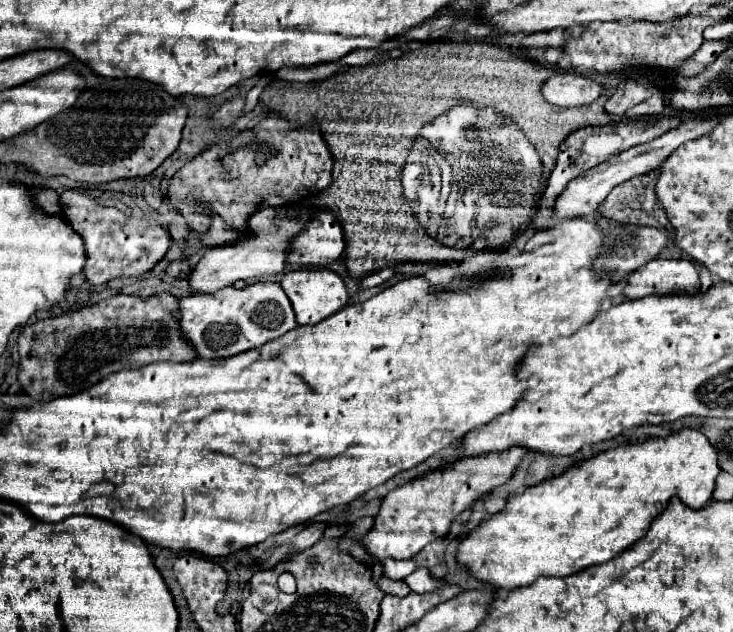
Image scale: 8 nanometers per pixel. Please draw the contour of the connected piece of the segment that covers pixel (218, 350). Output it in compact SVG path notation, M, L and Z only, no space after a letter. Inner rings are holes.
M255 283L245 289L225 287L215 295L189 295L173 311L181 335L199 359L221 359L261 347L297 327L293 307L279 283Z

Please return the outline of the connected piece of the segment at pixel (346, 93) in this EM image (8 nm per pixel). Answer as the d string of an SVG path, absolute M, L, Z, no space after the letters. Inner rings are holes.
M449 41L449 43L423 43L423 47L409 51L397 59L387 59L379 63L369 63L363 67L351 67L343 75L329 77L319 83L279 83L275 87L265 87L261 93L261 103L269 111L277 111L279 117L285 117L287 121L297 123L297 129L301 127L319 127L329 153L335 161L335 187L327 187L323 195L329 195L325 199L325 207L333 211L333 203L341 207L341 203L349 203L349 207L357 207L361 213L409 213L409 205L403 199L401 189L401 167L407 159L407 153L415 141L415 135L419 129L435 119L437 115L443 115L453 105L459 103L473 103L479 107L491 105L495 109L505 111L507 117L511 117L525 135L533 141L537 147L543 167L547 173L553 171L557 161L559 145L567 135L573 131L587 127L587 125L607 125L609 113L603 109L605 97L599 97L597 103L581 107L581 109L557 109L545 103L541 95L541 81L551 77L551 73L561 71L547 65L537 65L523 57L523 53L513 49L501 49L493 43L479 43L479 41Z

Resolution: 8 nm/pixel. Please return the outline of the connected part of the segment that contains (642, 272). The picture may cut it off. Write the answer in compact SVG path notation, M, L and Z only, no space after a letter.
M653 259L627 277L623 295L627 299L641 299L647 295L673 295L699 291L699 275L691 261L683 259Z

